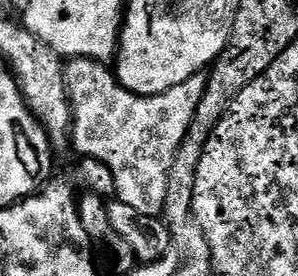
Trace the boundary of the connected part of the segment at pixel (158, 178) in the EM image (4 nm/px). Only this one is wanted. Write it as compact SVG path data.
M98 59L70 60L63 68L63 76L67 86L67 100L71 103L69 139L73 147L75 143L80 156L101 161L110 169L118 202L137 209L137 213L162 216L167 206L169 169L181 141L185 141L185 133L193 121L193 113L197 113L197 105L201 105L201 97L207 84L206 74L189 77L181 81L181 85L173 85L160 95L135 95L132 91L126 91L109 70L108 64Z

